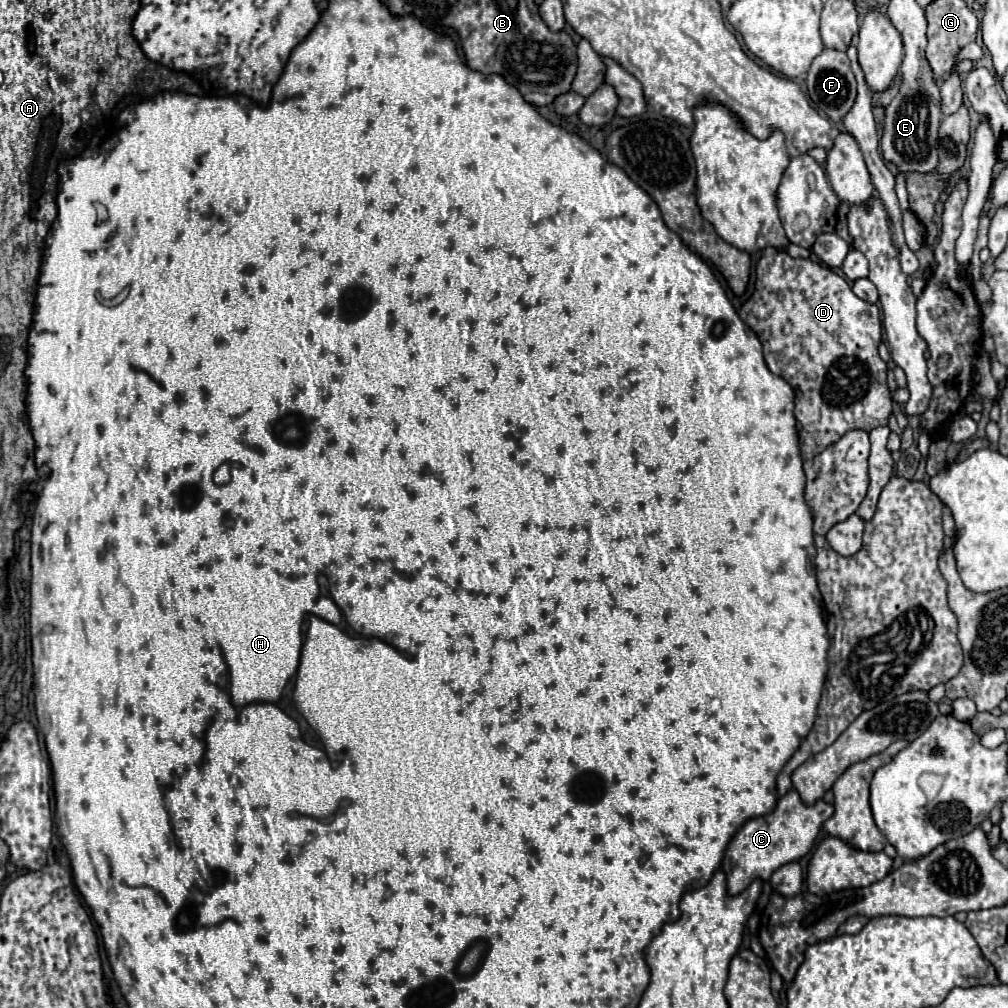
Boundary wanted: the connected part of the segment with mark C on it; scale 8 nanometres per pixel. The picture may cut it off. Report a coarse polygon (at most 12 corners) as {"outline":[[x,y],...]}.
{"outline":[[797,790],[751,818],[723,860],[729,894],[803,858],[833,804]]}

